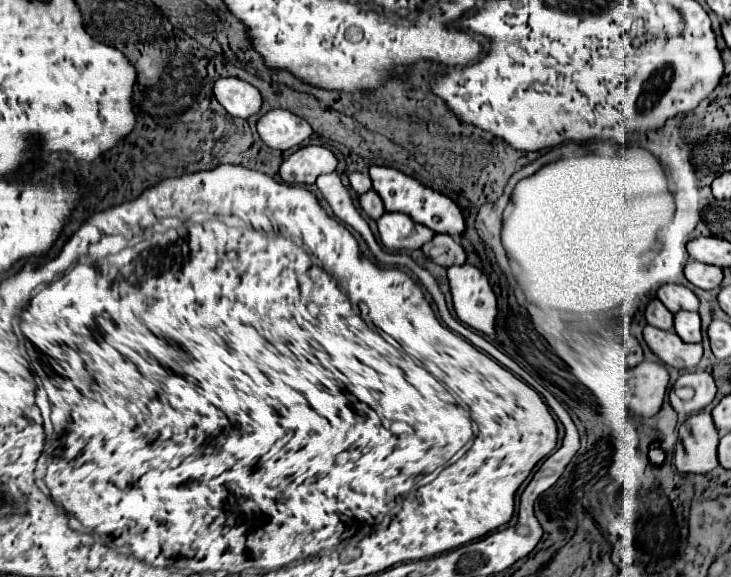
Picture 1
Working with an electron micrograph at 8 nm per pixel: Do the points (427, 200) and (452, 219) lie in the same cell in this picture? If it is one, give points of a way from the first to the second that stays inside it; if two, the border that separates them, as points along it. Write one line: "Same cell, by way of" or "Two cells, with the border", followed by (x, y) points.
Same cell, by way of (440, 204)

